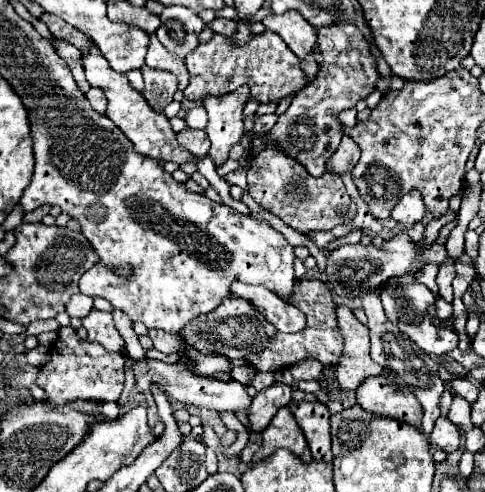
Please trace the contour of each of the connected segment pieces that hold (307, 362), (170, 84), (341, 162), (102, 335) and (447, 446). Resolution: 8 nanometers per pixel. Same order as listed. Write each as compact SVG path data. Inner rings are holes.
M304 359L304 361L298 361L296 365L292 365L290 367L290 373L294 375L294 379L306 379L306 381L310 381L310 379L318 379L320 377L320 373L322 373L322 363L320 361L316 361L316 359Z
M142 67L142 75L144 75L144 99L148 101L148 105L154 111L162 111L168 103L174 101L174 93L178 89L178 81L176 75L172 75L170 71L162 71L162 69L152 69L152 67Z
M342 137L338 151L328 161L328 171L342 175L346 171L352 171L352 167L358 163L358 159L360 159L360 147L350 137Z
M92 309L90 315L82 319L82 327L88 331L88 341L100 343L108 351L124 351L124 339L116 331L110 313Z
M440 417L436 421L436 427L434 427L432 435L430 435L430 443L436 443L446 453L454 453L462 443L462 431L450 419Z

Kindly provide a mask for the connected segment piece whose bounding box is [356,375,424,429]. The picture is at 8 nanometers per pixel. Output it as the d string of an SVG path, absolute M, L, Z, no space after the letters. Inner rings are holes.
M384 375L364 379L356 389L356 403L368 413L400 419L404 423L408 421L408 425L420 429L424 413L420 401L416 395L406 393L390 383Z

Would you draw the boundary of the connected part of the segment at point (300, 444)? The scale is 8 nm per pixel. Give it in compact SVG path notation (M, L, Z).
M288 407L278 409L278 413L272 417L268 427L270 429L262 431L262 445L258 447L252 463L258 463L258 461L266 459L276 449L288 449L296 457L300 457L304 463L312 461L312 455L310 455L308 443L304 439L304 433L302 433L300 425L296 423L296 419L294 419L294 415Z

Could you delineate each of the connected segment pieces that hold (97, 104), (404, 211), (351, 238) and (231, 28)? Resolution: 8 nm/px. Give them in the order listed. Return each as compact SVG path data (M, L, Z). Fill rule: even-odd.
M92 87L88 93L86 93L86 99L90 101L90 107L96 111L96 113L104 113L104 107L106 107L106 99L104 99L104 93L96 87Z
M410 191L392 209L392 219L404 225L416 225L424 219L424 211L426 207L424 207L422 195L418 191Z
M354 230L354 231L350 232L349 234L332 241L324 249L331 251L331 250L336 249L345 244L353 244L353 245L358 244L360 242L362 234L363 233L361 230Z
M214 19L208 27L210 27L214 33L218 33L218 35L230 37L230 35L234 35L234 31L236 31L236 21L232 21L232 19Z

